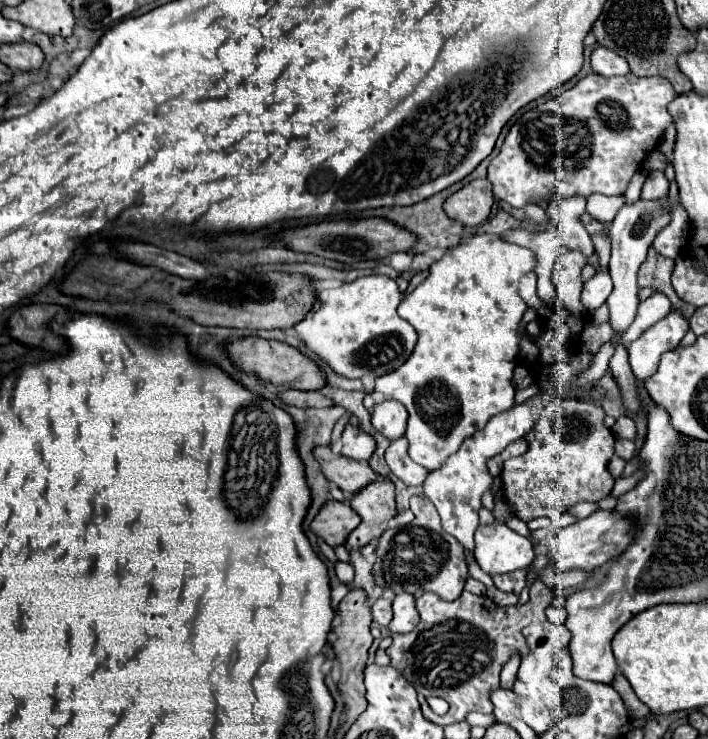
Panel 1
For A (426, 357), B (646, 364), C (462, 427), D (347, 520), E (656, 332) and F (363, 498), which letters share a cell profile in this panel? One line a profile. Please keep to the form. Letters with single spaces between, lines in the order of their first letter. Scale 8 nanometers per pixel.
A C
B E
D
F

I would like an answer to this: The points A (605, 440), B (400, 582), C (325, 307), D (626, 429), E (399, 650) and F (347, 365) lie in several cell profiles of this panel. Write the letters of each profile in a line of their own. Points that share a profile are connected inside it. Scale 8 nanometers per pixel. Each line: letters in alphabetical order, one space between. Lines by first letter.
A
B
C F
D
E

